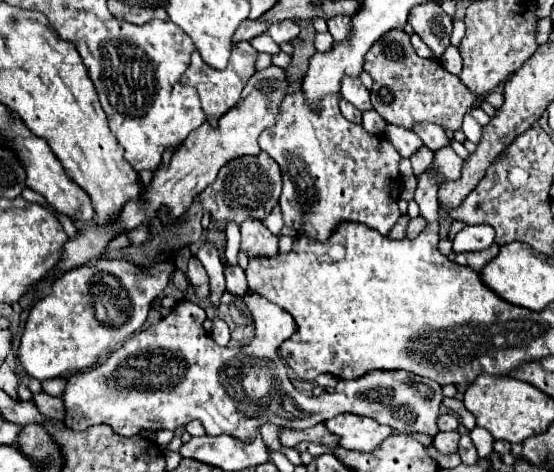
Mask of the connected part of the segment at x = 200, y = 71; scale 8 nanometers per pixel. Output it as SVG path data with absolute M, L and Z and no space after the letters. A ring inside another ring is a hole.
M238 42L232 46L232 58L228 62L228 66L224 70L216 70L210 68L198 52L192 52L192 62L188 66L188 70L182 74L180 82L186 86L194 86L198 90L200 102L202 102L202 110L206 114L206 120L216 126L216 122L230 110L236 106L236 102L240 100L240 92L246 84L246 80L256 72L256 60L258 60L258 52L252 48L250 42Z

